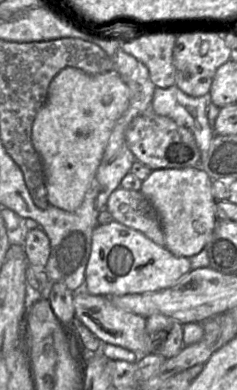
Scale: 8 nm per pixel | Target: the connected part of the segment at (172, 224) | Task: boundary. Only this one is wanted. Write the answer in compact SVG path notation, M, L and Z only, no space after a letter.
M199 166L153 170L142 181L140 191L157 212L165 236L165 247L173 255L191 258L209 242L217 223L212 181Z

